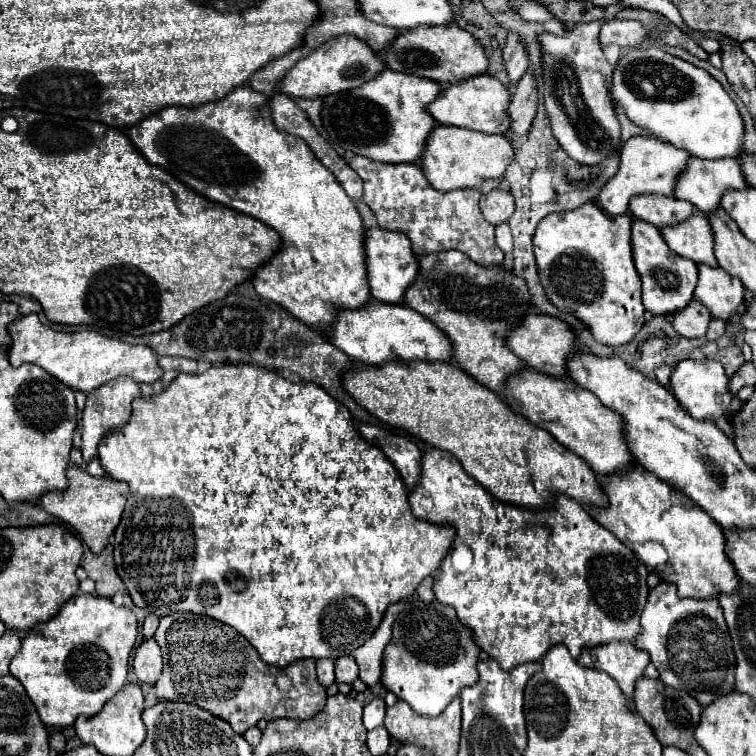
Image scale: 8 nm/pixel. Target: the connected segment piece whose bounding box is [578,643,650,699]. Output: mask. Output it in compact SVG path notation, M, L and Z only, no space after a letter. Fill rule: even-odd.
M608 643L604 647L584 651L578 663L608 673L618 683L622 693L632 699L634 685L644 675L650 663L650 655L636 649L632 643Z

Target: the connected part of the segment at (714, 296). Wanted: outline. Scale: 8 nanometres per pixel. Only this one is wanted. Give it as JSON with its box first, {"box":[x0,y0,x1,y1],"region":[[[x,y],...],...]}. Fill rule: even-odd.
{"box":[694,265,744,321],"region":[[[698,265],[700,279],[694,297],[708,307],[714,319],[728,321],[744,303],[744,287],[738,279],[728,277],[726,271]]]}

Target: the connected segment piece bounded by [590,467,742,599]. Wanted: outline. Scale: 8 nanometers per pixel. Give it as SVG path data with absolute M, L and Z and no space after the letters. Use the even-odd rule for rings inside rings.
M642 467L630 471L630 475L612 475L602 487L610 499L610 507L602 511L592 509L592 517L628 547L648 541L660 543L668 553L668 565L664 567L666 581L678 587L680 597L712 599L720 597L720 593L738 593L742 581L726 553L722 527L708 517L704 509L692 503L692 499L680 495L680 491L672 491L672 487L660 483L656 475L648 475Z

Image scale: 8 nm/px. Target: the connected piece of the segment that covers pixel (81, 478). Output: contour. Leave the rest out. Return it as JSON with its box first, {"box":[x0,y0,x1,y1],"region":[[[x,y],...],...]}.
{"box":[40,467,128,555],"region":[[[78,467],[68,469],[68,483],[70,485],[64,495],[44,495],[40,503],[50,515],[70,523],[80,533],[80,537],[90,547],[90,551],[98,555],[104,551],[104,547],[108,545],[110,537],[114,535],[120,523],[124,503],[128,497],[128,483],[114,481],[110,477],[92,477]]]}

